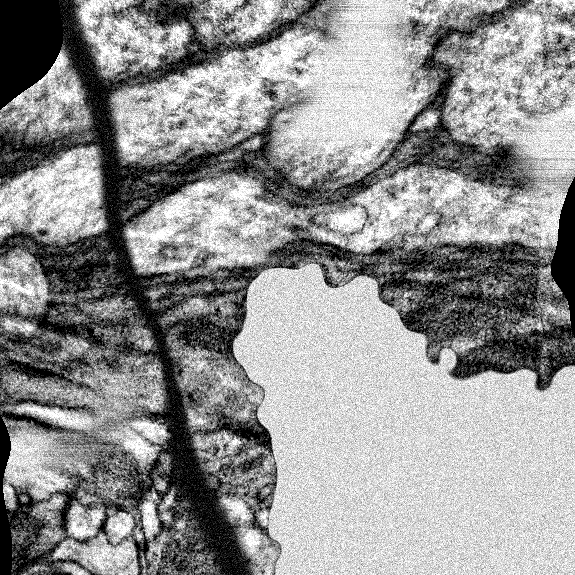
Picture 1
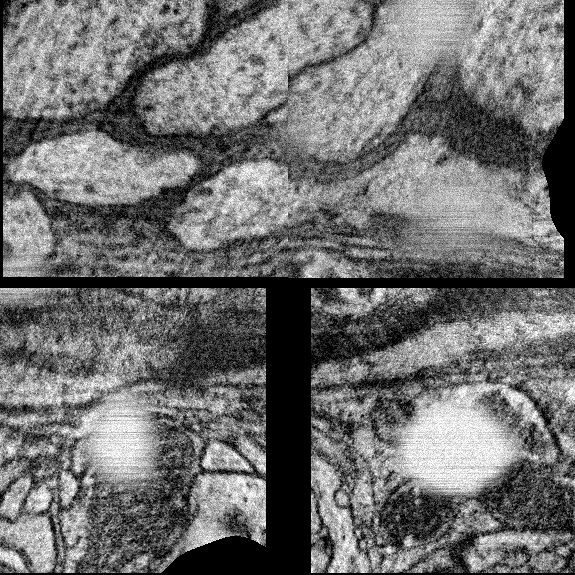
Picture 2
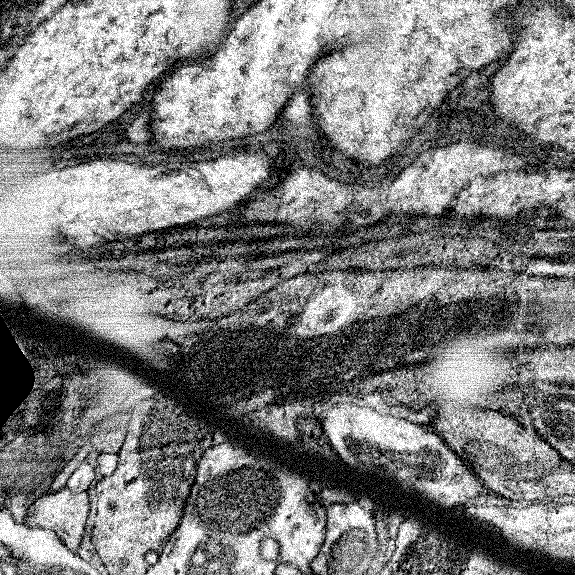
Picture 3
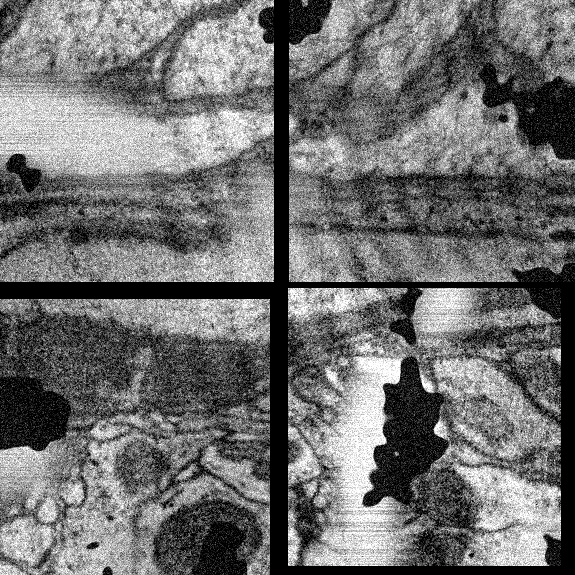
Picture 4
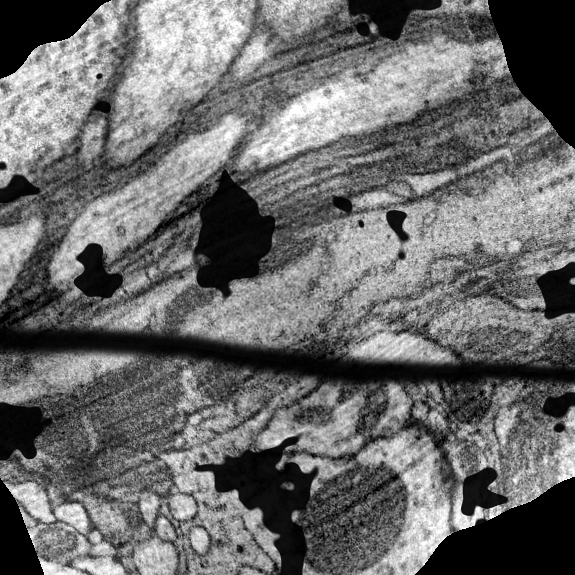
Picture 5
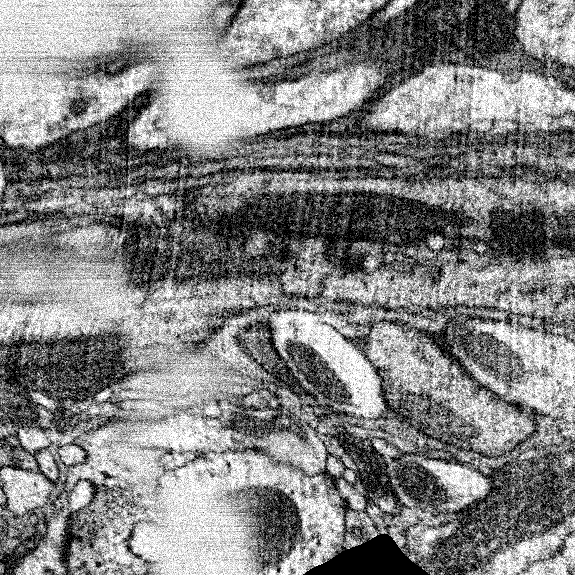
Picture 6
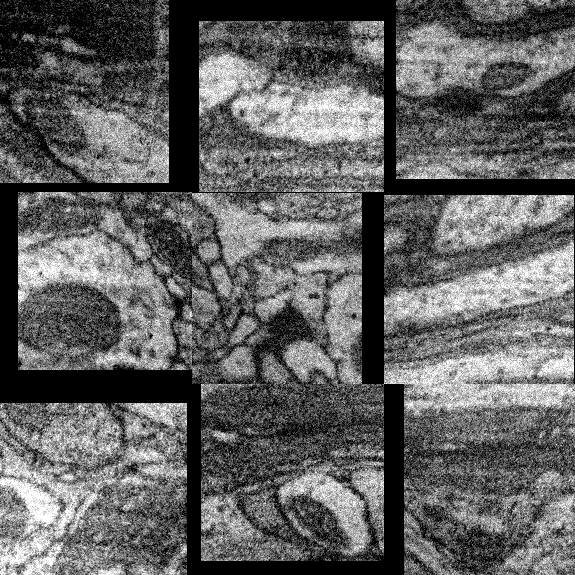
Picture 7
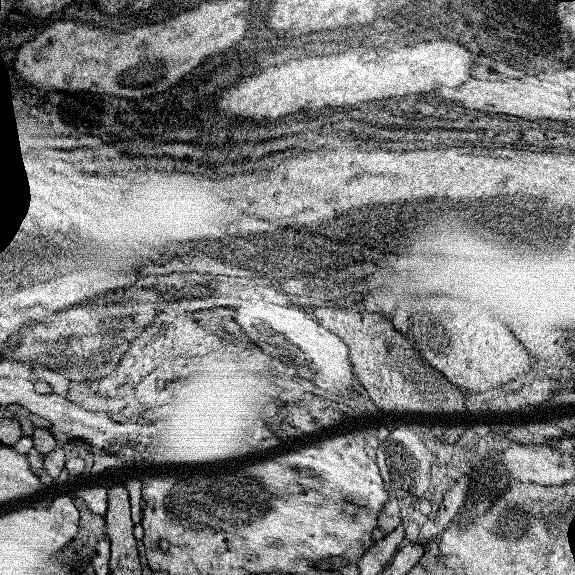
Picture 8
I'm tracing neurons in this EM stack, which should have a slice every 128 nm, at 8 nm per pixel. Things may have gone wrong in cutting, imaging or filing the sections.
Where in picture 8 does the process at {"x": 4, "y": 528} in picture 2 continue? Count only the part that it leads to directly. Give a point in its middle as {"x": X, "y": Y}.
{"x": 15, "y": 487}

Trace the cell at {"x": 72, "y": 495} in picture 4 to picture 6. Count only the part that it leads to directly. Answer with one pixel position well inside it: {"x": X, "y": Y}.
{"x": 71, "y": 454}

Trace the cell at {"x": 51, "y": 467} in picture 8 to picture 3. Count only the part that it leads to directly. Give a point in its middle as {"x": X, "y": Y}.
{"x": 81, "y": 480}

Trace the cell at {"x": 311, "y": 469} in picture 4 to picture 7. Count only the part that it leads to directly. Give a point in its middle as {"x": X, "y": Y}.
{"x": 50, "y": 212}

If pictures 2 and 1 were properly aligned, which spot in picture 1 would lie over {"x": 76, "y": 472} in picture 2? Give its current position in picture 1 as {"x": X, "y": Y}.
{"x": 149, "y": 486}

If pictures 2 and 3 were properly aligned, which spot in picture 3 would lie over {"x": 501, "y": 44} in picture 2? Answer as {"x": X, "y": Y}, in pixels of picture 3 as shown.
{"x": 527, "y": 98}

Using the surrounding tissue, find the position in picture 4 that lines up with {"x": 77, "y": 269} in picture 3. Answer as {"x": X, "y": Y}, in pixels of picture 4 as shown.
{"x": 61, "y": 215}

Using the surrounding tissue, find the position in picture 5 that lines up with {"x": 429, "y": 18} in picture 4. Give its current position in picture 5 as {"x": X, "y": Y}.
{"x": 313, "y": 11}

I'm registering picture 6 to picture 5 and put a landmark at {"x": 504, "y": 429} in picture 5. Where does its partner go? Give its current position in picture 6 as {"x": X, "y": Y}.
{"x": 411, "y": 546}

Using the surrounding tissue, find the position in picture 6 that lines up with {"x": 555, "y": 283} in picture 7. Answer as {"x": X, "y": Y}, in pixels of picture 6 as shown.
{"x": 369, "y": 85}

